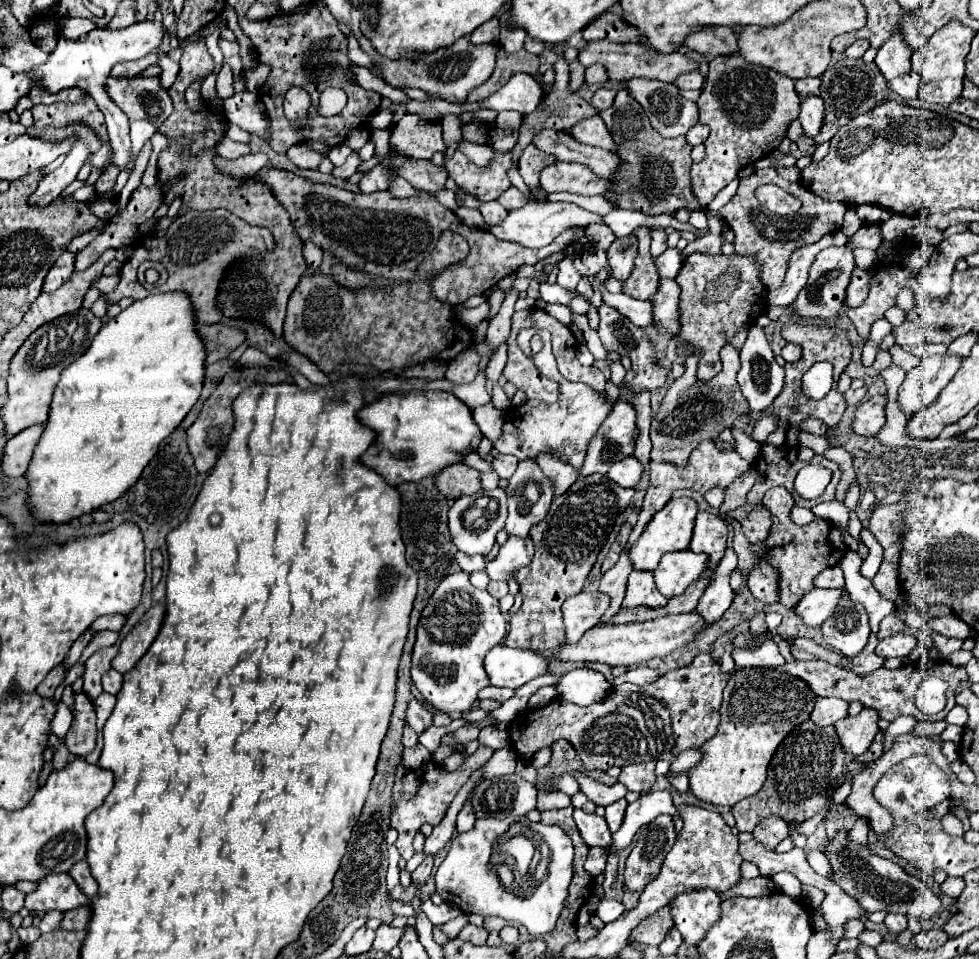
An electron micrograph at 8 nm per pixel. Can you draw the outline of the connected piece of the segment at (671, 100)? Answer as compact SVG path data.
M631 78L631 80L623 82L623 88L629 92L629 96L633 96L643 106L645 116L649 118L651 126L657 132L661 132L661 136L667 136L667 138L685 136L689 132L689 128L693 128L697 124L697 118L699 118L697 104L691 100L685 100L679 94L679 88L675 84L661 82L661 80L647 80L647 78Z

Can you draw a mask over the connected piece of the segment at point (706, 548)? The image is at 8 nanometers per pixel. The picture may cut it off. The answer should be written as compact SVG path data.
M699 512L695 518L693 538L689 548L693 552L703 552L709 556L709 564L715 566L723 558L727 546L727 524L715 512Z

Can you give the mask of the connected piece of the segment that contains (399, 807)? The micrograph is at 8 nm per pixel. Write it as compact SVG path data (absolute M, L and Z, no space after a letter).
M479 746L477 752L471 754L471 756L467 756L465 762L455 772L447 772L443 766L439 766L435 762L427 762L419 770L407 770L401 764L397 764L397 770L395 770L395 786L393 786L393 794L391 794L393 806L391 806L389 828L395 828L399 832L399 838L397 838L395 846L397 846L397 850L399 850L399 854L401 854L403 860L409 860L415 854L415 850L413 850L413 838L419 832L419 828L423 824L437 826L441 822L441 818L445 816L449 804L453 802L455 794L459 792L459 788L491 756L493 756L493 748Z

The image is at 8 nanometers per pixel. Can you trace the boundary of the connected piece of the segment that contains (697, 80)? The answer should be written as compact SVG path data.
M693 70L693 72L683 72L681 76L677 76L675 84L681 88L681 90L699 90L705 82L705 76L699 72L699 70Z

